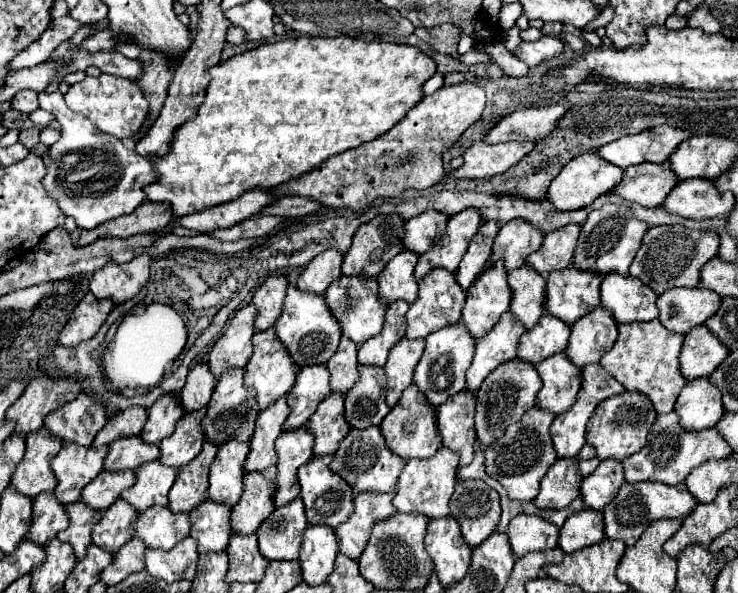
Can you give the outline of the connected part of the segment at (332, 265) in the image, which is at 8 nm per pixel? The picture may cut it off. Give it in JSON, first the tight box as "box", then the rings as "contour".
{"box":[298,250,342,294],"contour":[[[324,250],[324,254],[318,254],[304,268],[304,272],[298,278],[298,288],[302,292],[324,294],[326,288],[334,282],[334,278],[342,276],[340,264],[342,264],[340,250]]]}

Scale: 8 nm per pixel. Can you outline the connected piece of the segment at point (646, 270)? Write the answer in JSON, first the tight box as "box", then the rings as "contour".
{"box":[630,224,720,296],"contour":[[[680,224],[654,226],[644,234],[642,246],[630,266],[630,274],[646,282],[658,296],[676,286],[694,288],[700,284],[702,266],[718,254],[718,246],[720,236],[714,230],[690,230]]]}

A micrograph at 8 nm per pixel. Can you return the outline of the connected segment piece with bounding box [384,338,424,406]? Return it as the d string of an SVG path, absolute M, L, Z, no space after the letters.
M402 338L388 356L388 362L384 366L388 386L386 386L386 402L388 406L394 406L402 394L404 388L412 384L416 362L420 360L424 350L424 340L408 340Z

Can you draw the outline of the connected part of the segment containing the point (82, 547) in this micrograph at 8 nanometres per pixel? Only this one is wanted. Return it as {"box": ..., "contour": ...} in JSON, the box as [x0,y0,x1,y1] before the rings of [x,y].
{"box":[58,502,102,558],"contour":[[[74,502],[66,506],[70,516],[70,526],[58,534],[62,542],[70,542],[78,558],[84,558],[88,546],[92,544],[92,526],[102,518],[100,510],[92,510],[84,502]]]}

